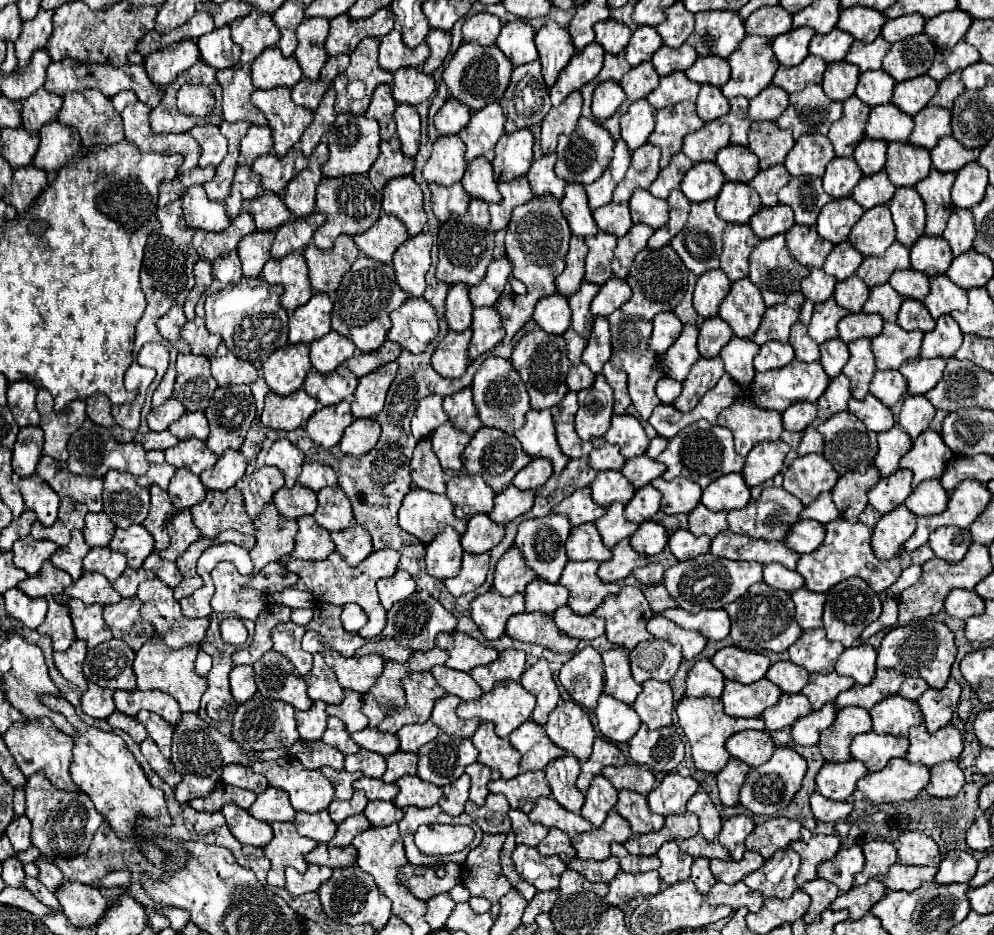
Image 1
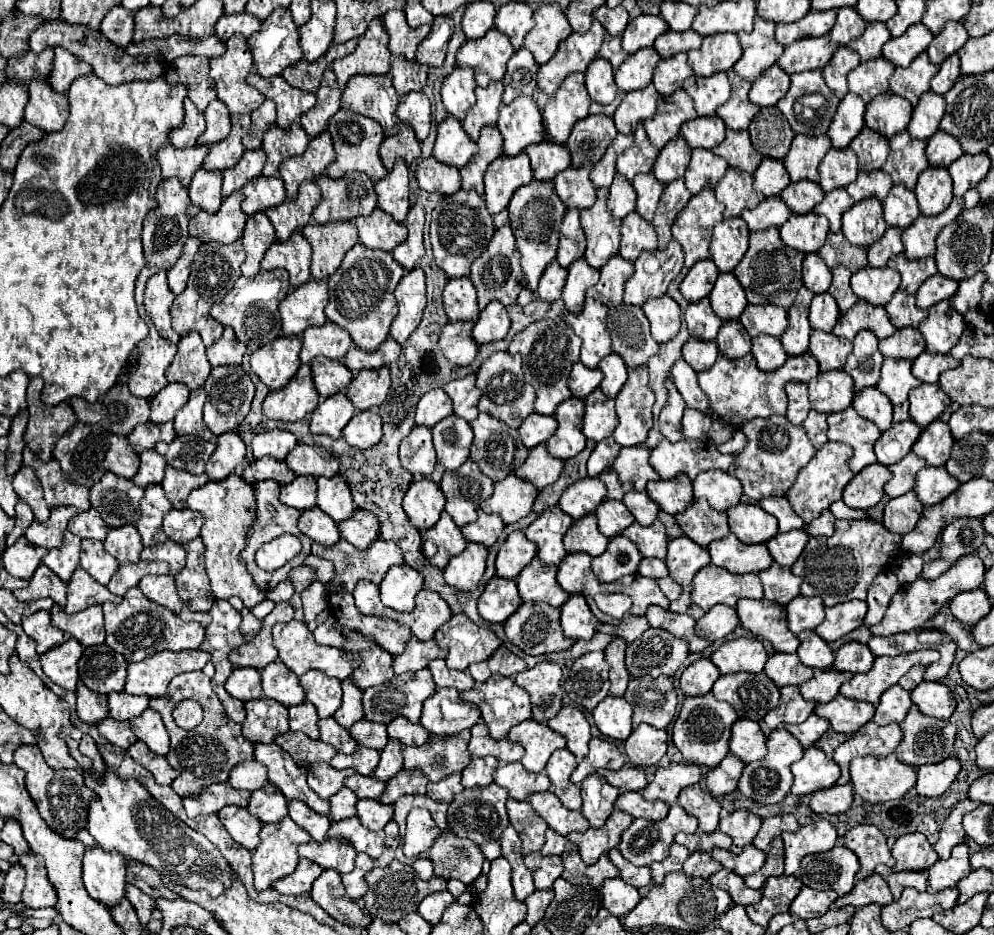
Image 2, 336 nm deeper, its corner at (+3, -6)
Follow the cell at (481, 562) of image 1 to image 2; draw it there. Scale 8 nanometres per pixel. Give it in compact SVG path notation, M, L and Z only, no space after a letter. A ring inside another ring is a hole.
M469 543L461 555L455 555L445 567L445 583L459 591L477 589L483 573L485 573L487 549L477 543Z

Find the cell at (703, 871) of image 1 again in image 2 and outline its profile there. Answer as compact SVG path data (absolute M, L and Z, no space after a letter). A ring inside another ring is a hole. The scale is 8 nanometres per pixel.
M691 853L683 865L683 873L687 877L701 877L701 879L709 879L713 873L721 869L723 865L713 861L709 853Z

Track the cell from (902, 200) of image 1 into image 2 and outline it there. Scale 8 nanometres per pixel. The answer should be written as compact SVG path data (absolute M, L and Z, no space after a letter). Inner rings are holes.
M895 185L891 189L887 199L883 201L883 213L887 225L899 229L907 229L921 215L915 193L905 189L905 185Z

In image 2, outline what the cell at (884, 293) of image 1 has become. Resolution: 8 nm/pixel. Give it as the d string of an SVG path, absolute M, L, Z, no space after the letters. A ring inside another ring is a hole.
M865 267L853 273L851 289L859 299L869 301L871 305L887 305L887 301L891 301L893 293L899 289L899 273L889 267Z

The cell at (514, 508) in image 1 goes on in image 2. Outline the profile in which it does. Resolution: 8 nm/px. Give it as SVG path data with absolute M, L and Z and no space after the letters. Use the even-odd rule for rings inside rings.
M515 475L505 477L503 481L495 483L495 493L487 501L481 503L483 511L497 513L505 525L519 521L521 517L527 517L533 501L535 501L537 489Z

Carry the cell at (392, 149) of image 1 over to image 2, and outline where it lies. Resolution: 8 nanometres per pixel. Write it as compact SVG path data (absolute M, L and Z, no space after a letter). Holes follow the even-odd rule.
M401 123L397 135L385 137L379 153L381 153L381 161L383 161L385 169L393 169L393 163L397 157L405 159L405 163L411 165L421 155L421 147L413 137L413 129L405 123Z

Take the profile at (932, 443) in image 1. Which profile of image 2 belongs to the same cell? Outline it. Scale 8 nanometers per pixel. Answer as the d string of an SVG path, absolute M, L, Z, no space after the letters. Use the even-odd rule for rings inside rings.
M933 421L929 427L921 431L921 437L913 445L913 453L925 459L929 467L941 467L949 459L951 453L951 429L943 421Z

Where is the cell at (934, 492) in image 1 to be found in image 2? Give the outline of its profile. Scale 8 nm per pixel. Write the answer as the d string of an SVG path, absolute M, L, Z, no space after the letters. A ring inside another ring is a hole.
M925 467L917 473L915 479L915 495L923 505L937 505L947 495L951 495L959 487L959 481L953 479L945 467Z

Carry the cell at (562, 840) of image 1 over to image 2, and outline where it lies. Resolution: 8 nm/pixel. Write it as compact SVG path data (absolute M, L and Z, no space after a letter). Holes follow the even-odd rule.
M547 829L545 837L547 837L547 843L541 849L543 855L561 855L563 851L577 851L577 847L567 837L563 837L551 829Z

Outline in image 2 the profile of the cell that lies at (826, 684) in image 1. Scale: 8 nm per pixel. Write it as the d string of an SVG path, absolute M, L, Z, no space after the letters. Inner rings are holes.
M835 669L813 671L813 677L809 681L805 681L799 687L799 691L807 701L827 703L839 693L839 687L849 679L851 679L851 673L841 673Z

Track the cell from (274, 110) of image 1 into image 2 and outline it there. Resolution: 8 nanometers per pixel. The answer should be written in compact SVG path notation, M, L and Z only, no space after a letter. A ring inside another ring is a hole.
M251 73L247 81L277 105L277 127L281 127L283 131L287 131L291 123L295 123L301 115L305 115L315 105L313 93L305 93L291 87L283 77L265 79L259 77L257 73Z

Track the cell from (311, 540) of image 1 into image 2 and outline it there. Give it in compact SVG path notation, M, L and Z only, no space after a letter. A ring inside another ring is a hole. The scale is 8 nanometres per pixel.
M313 507L301 513L299 523L297 523L299 531L305 533L307 537L311 537L311 541L321 543L325 547L331 547L339 541L339 531L337 531L337 523L333 523L329 519L327 513L321 513L321 509Z

